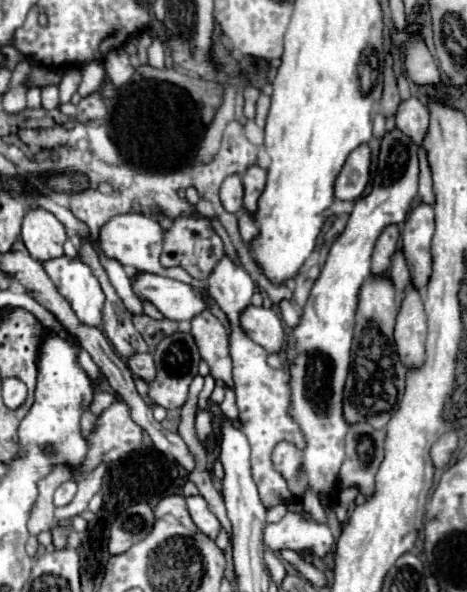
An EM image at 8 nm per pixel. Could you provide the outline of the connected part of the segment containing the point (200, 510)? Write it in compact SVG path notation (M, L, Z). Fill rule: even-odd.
M198 494L198 496L190 496L186 498L188 502L188 512L190 512L190 518L194 520L194 524L204 532L208 534L210 538L216 538L218 530L220 530L220 522L218 518L212 514L212 510L208 508L208 502Z

